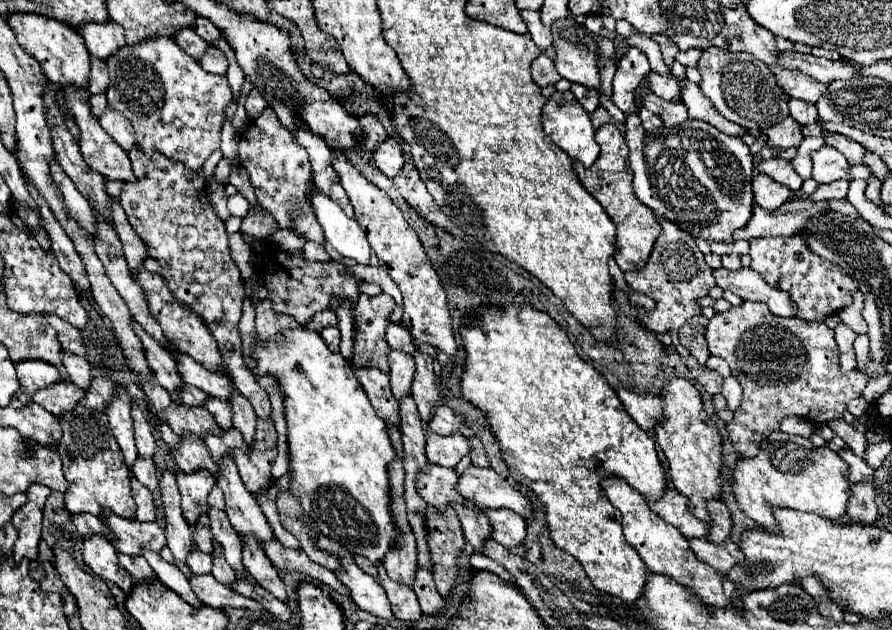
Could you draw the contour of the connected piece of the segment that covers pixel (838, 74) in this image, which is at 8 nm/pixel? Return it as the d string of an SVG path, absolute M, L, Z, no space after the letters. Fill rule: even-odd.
M780 53L782 55L782 63L786 63L786 67L798 69L814 79L818 79L820 83L830 83L830 79L854 79L854 77L862 77L862 75L854 75L854 71L850 71L850 67L846 67L846 63L842 61L828 61L828 59L820 59L814 55L804 55L804 53Z

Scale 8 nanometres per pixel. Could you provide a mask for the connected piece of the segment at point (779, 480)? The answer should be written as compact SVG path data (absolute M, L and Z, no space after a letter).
M776 429L760 443L760 453L756 457L740 457L736 461L732 467L732 493L738 507L760 527L774 527L774 517L770 515L772 505L822 517L838 517L846 513L850 497L844 471L846 463L838 453L828 447L814 447L806 437L788 435Z

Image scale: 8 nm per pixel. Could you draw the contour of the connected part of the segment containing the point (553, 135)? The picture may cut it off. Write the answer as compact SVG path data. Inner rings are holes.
M554 91L550 95L542 111L542 125L544 125L544 133L554 141L554 145L560 147L572 159L578 159L584 167L592 167L592 163L598 159L598 143L594 141L594 127L590 115L576 101L572 91L564 91L564 93Z

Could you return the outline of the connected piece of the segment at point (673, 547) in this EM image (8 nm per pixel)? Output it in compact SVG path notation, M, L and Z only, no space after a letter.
M608 477L602 483L602 489L608 497L608 501L620 509L622 513L622 527L624 527L624 537L626 541L638 551L640 559L646 563L646 567L652 573L668 575L674 581L682 583L684 587L690 587L706 605L714 607L728 607L728 597L722 591L722 575L718 575L710 565L704 561L696 559L696 555L690 551L686 537L672 525L668 525L664 519L660 519L646 503L646 499L632 489L630 485L624 483L624 479L618 477Z

